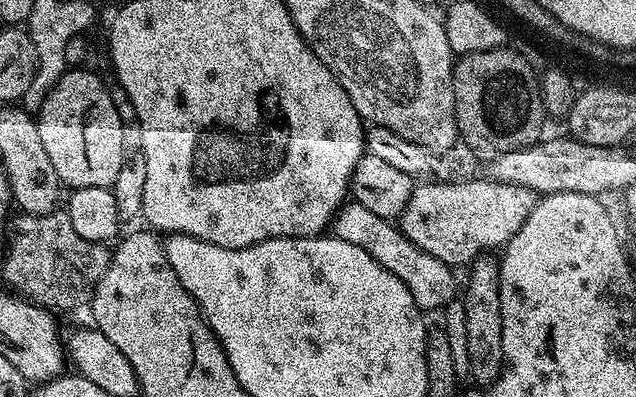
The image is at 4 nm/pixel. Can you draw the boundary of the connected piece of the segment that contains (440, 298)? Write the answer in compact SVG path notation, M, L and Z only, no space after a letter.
M350 200L343 203L335 214L332 232L335 237L346 240L348 244L356 244L357 247L364 248L382 267L388 268L394 276L399 276L400 280L408 285L408 290L412 293L419 310L439 311L455 299L455 271L412 244L393 221L377 216L359 202Z

